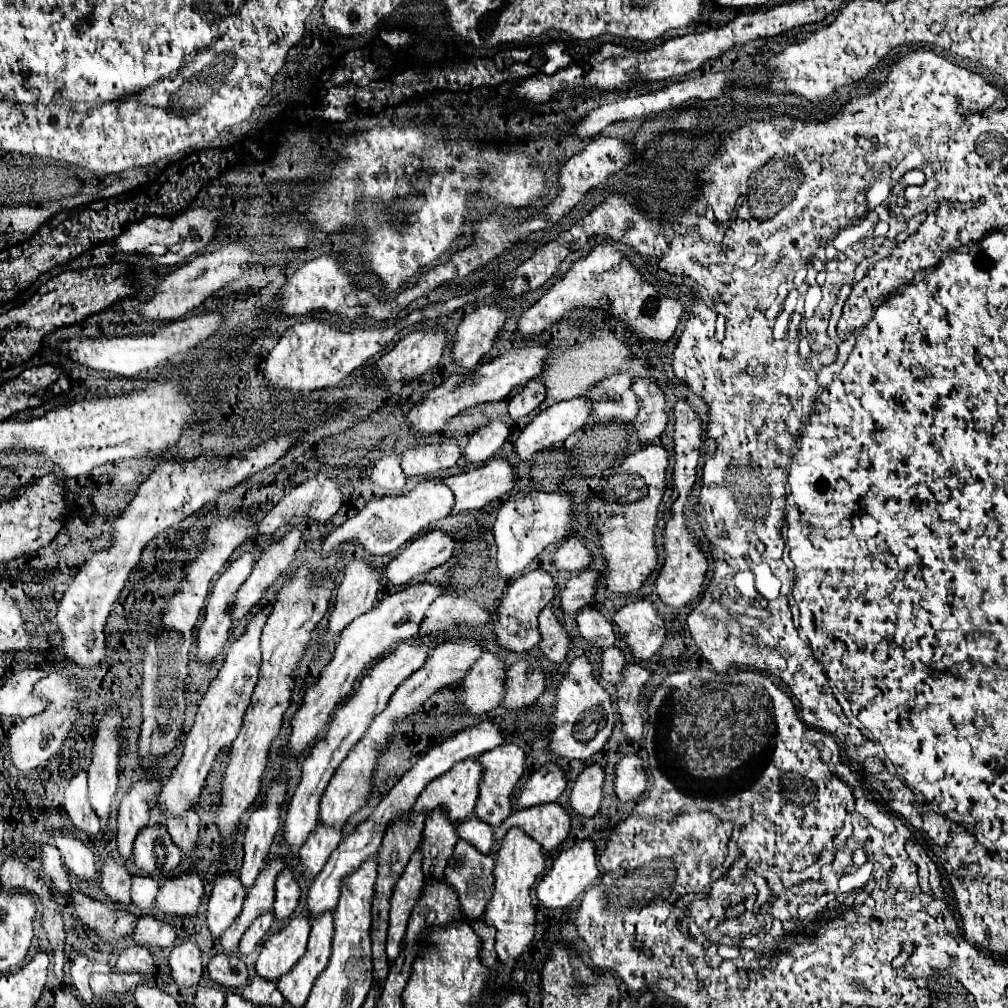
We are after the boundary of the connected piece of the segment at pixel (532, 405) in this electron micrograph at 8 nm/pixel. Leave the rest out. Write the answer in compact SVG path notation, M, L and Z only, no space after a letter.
M531 379L523 389L509 401L509 417L517 423L519 419L531 415L545 399L545 387L541 381Z

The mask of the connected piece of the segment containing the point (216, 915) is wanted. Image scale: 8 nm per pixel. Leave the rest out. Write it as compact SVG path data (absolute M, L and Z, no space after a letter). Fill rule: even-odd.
M225 873L215 879L209 903L207 903L207 923L211 935L217 939L221 933L237 919L245 899L245 887L237 875Z

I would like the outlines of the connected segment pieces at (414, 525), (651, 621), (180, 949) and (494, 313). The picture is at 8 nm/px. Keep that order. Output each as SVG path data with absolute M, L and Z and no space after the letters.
M437 479L421 481L411 493L401 497L381 497L371 503L367 503L355 517L347 519L341 527L333 529L327 539L323 541L323 557L331 557L331 553L343 549L343 543L349 543L353 547L361 547L369 555L391 555L397 553L403 545L407 545L411 539L419 537L423 531L427 531L435 521L449 515L453 505L453 493L449 493L447 485L441 485Z
M647 599L621 607L611 621L617 625L617 633L625 639L635 661L647 661L663 645L665 623Z
M183 939L177 943L169 955L169 965L173 969L173 979L179 987L197 987L203 975L201 949L195 941Z
M477 307L471 315L465 315L451 339L451 361L461 369L475 369L479 361L487 355L487 351L493 347L493 341L505 323L505 317L507 309L501 307Z

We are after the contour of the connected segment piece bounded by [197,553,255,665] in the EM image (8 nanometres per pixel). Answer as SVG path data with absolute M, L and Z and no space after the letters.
M243 553L239 555L239 559L235 563L231 563L225 573L217 579L213 591L211 591L211 597L207 601L207 615L205 615L205 621L203 625L199 627L197 631L197 661L201 665L211 665L217 661L217 657L223 653L223 647L229 639L229 605L233 603L233 597L237 595L237 589L243 585L243 581L249 577L251 569L253 569L253 563L255 563L255 555L253 553Z

